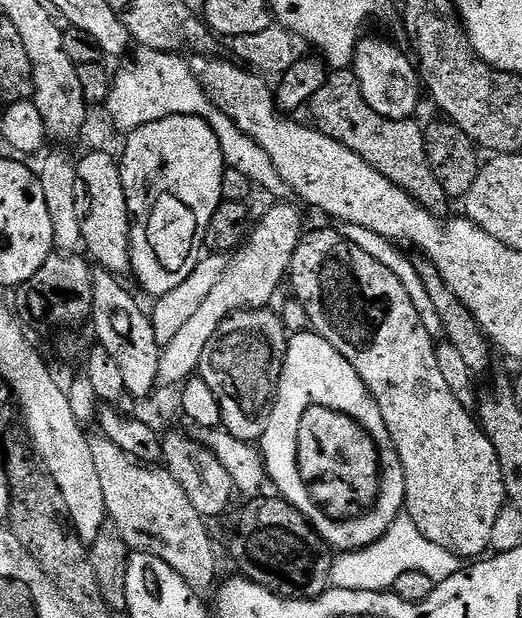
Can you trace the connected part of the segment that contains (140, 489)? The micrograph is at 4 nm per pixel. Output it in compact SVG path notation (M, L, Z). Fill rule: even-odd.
M92 437L91 451L105 495L107 517L129 550L165 560L165 564L182 576L196 593L205 594L212 585L213 588L216 585L215 546L207 531L208 523L199 515L197 508L189 504L185 488L173 480L166 468L135 461L108 438Z

